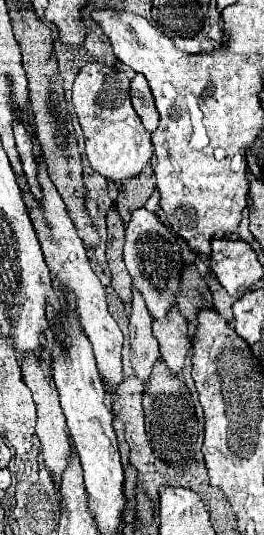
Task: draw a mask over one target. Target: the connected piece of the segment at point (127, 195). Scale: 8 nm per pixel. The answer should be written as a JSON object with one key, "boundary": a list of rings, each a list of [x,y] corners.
{"boundary":[[[146,165],[138,177],[134,177],[132,181],[122,181],[120,183],[120,193],[116,199],[120,217],[124,219],[124,223],[130,221],[132,211],[144,207],[144,203],[148,201],[148,197],[154,191],[154,179],[152,179],[152,167]]]}

